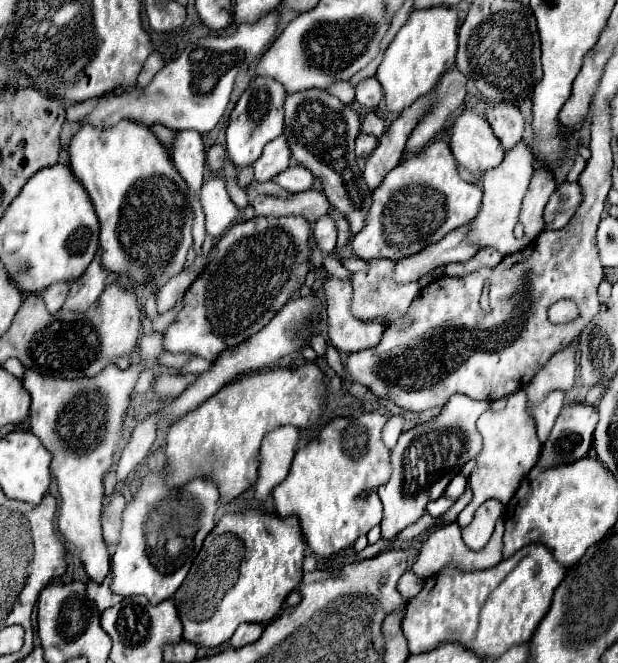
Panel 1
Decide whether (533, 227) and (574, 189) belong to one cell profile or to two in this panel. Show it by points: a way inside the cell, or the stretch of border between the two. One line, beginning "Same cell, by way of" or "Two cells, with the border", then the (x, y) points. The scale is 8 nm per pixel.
Two cells, with the border (547, 229), (544, 220), (544, 210), (553, 191), (556, 191), (557, 186)

